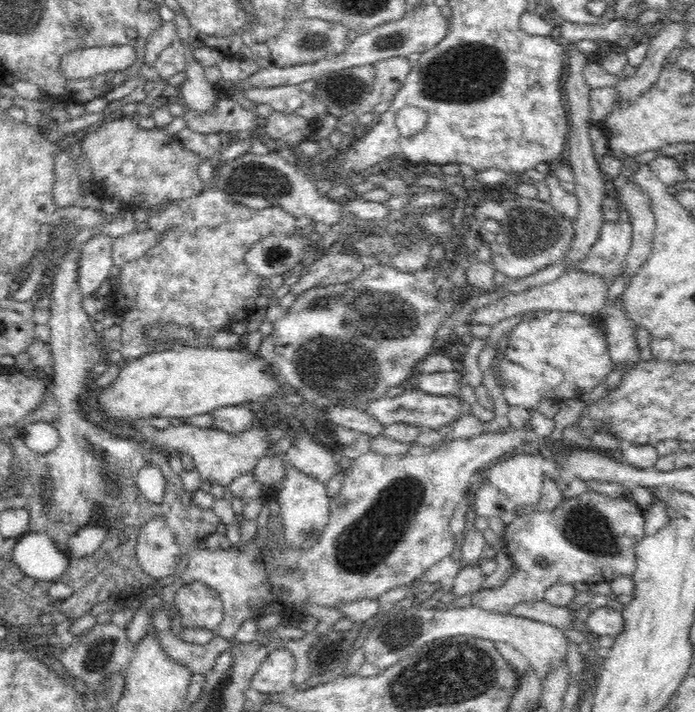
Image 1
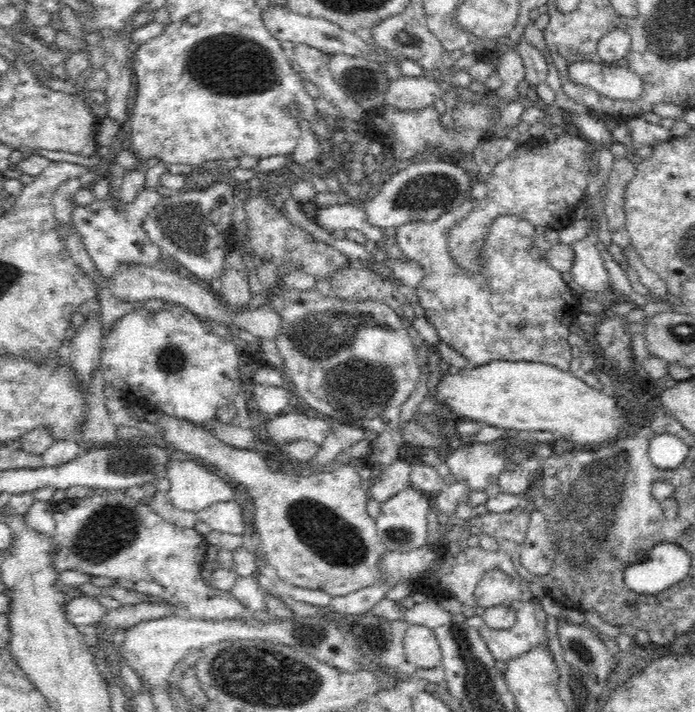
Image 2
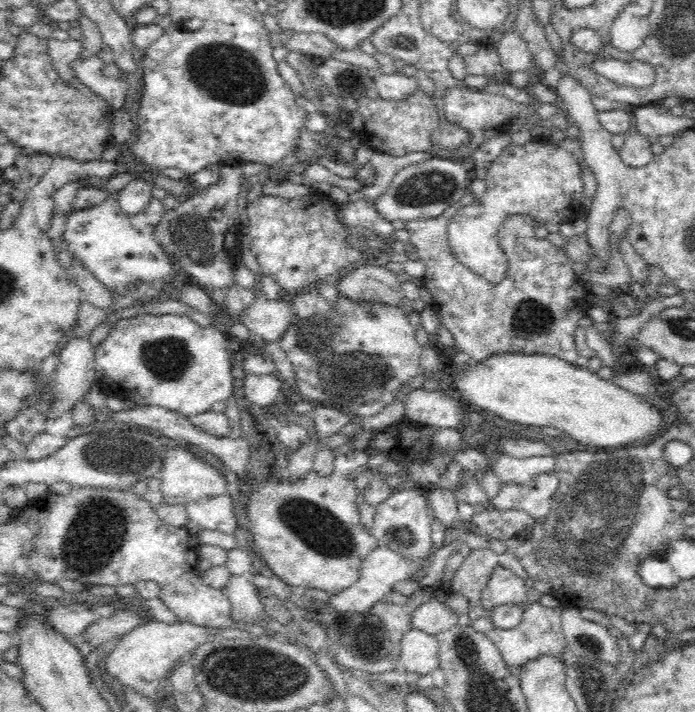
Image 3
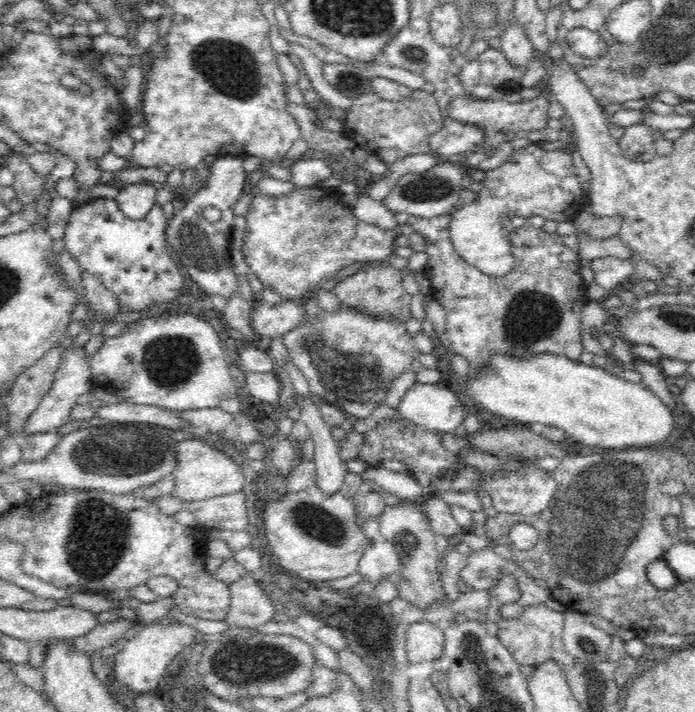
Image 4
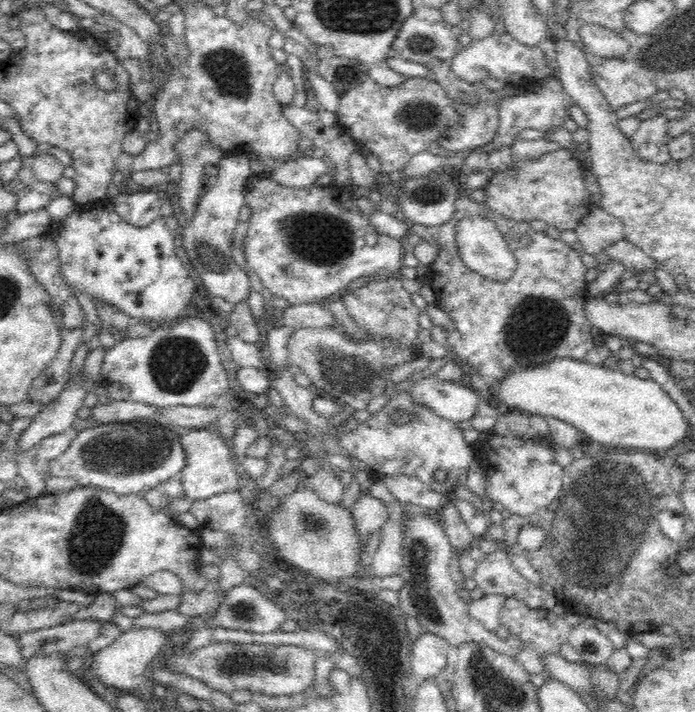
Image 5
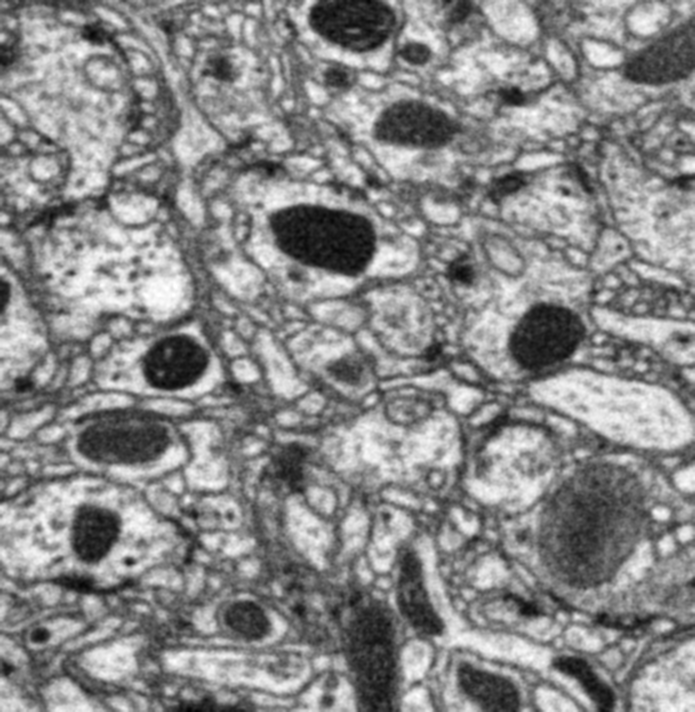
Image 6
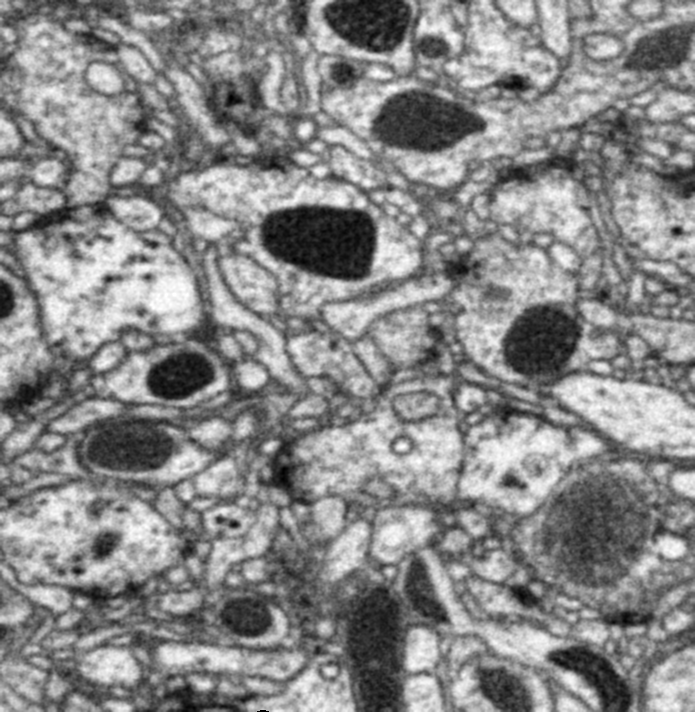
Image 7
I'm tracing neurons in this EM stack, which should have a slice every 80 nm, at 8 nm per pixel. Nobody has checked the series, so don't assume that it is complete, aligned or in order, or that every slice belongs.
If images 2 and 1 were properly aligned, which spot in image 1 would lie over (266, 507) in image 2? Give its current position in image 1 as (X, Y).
(445, 490)

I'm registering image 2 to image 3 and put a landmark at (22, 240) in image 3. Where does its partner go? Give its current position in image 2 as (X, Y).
(23, 235)

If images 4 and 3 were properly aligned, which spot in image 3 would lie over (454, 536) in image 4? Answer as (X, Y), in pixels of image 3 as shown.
(457, 534)

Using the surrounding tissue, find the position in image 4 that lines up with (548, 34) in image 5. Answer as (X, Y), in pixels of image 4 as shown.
(539, 40)

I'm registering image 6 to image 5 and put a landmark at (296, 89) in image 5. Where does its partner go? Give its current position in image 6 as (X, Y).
(290, 91)

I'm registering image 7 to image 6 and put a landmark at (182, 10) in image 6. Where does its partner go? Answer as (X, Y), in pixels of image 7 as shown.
(182, 13)

